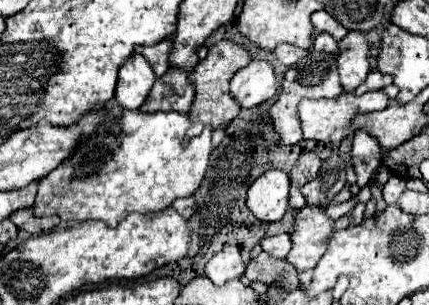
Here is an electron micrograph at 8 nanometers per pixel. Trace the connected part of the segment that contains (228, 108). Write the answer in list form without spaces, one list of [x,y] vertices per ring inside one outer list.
[[[219,41],[213,47],[209,47],[209,55],[191,73],[191,83],[195,85],[195,101],[193,101],[191,111],[189,111],[189,117],[191,117],[193,127],[187,131],[187,137],[197,135],[203,127],[211,127],[213,131],[219,129],[219,127],[227,129],[227,125],[237,117],[239,105],[229,95],[229,81],[249,61],[251,61],[249,59],[249,53],[241,45],[237,45],[237,43]]]

